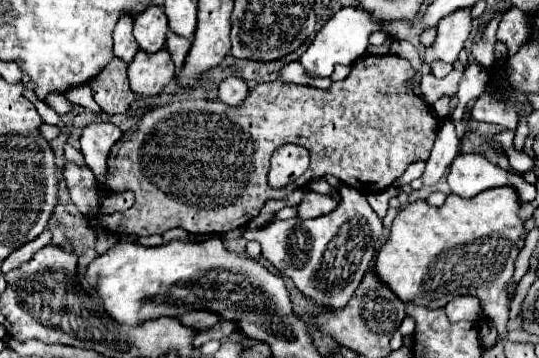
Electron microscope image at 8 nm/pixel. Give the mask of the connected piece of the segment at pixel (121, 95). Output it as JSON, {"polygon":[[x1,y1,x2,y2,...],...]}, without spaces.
{"polygon":[[114,57,94,79,90,79,94,101,106,113,126,113,136,101,134,91,130,91,126,69,128,63]]}

